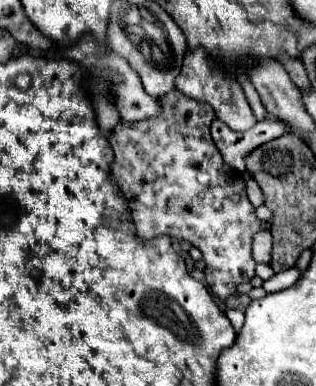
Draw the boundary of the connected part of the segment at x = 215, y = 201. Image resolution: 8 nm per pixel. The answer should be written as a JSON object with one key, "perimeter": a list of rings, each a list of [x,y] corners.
{"perimeter":[[[173,91],[173,93],[169,93],[169,97],[161,97],[159,103],[161,103],[161,107],[163,107],[161,117],[153,117],[153,119],[149,119],[149,121],[123,123],[123,127],[117,129],[117,131],[113,133],[113,137],[109,139],[109,141],[111,141],[111,147],[113,147],[113,151],[115,151],[115,163],[111,165],[111,177],[119,183],[123,195],[127,197],[127,203],[129,203],[129,209],[131,209],[131,213],[133,213],[133,221],[135,221],[135,227],[137,227],[137,235],[139,235],[139,237],[145,237],[145,239],[157,237],[157,235],[169,235],[169,237],[175,237],[175,239],[187,239],[187,241],[191,241],[191,243],[193,243],[195,247],[199,247],[201,253],[203,253],[203,259],[205,259],[205,263],[207,263],[207,267],[205,267],[205,279],[207,279],[211,291],[213,291],[221,301],[225,301],[227,297],[231,297],[231,295],[237,293],[237,287],[239,287],[241,283],[249,283],[249,281],[255,277],[255,261],[253,261],[253,257],[251,257],[251,235],[255,235],[255,233],[261,231],[261,229],[269,229],[269,225],[267,225],[265,221],[259,221],[259,219],[255,217],[255,209],[253,209],[253,205],[251,205],[249,199],[247,199],[245,183],[243,183],[241,173],[229,169],[229,167],[223,163],[221,153],[219,153],[217,147],[213,145],[213,139],[211,139],[211,133],[209,133],[211,121],[215,119],[213,109],[211,109],[207,103],[201,103],[201,101],[195,101],[195,99],[185,97],[181,91]]]}

